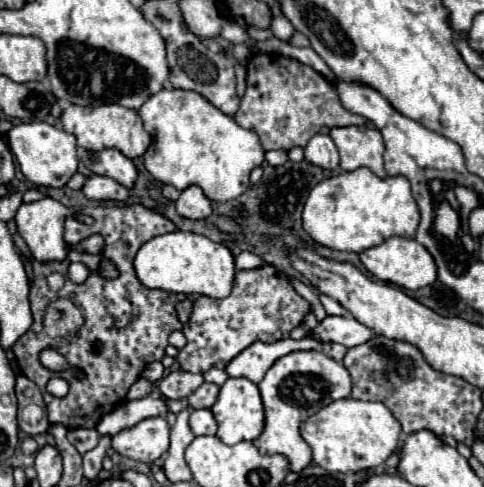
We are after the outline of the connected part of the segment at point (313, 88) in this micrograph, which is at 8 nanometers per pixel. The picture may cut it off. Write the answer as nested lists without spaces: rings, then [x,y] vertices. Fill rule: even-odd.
[[[257,53],[247,65],[247,93],[235,113],[235,121],[257,133],[263,149],[305,147],[321,127],[367,125],[367,119],[341,107],[331,83],[313,67],[277,53]]]

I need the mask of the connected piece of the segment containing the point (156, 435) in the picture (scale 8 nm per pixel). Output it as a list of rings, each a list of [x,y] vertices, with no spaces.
[[[149,417],[113,435],[111,447],[135,461],[151,465],[169,449],[169,425],[163,417]]]

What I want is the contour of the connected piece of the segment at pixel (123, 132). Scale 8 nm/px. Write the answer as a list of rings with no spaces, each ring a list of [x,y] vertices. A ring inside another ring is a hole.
[[[69,105],[61,115],[61,125],[67,133],[75,135],[77,145],[87,151],[99,151],[99,149],[113,147],[121,151],[125,157],[135,159],[135,157],[141,157],[151,143],[151,135],[143,129],[143,123],[137,111],[121,107],[121,105],[101,105],[101,107]]]

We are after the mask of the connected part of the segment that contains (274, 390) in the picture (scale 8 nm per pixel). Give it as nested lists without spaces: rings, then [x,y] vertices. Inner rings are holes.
[[[295,351],[273,363],[265,379],[259,383],[265,405],[265,429],[255,439],[261,455],[281,453],[289,459],[291,471],[303,471],[311,463],[311,447],[299,435],[299,425],[315,415],[321,407],[351,395],[351,377],[343,363],[329,359],[319,351]]]

